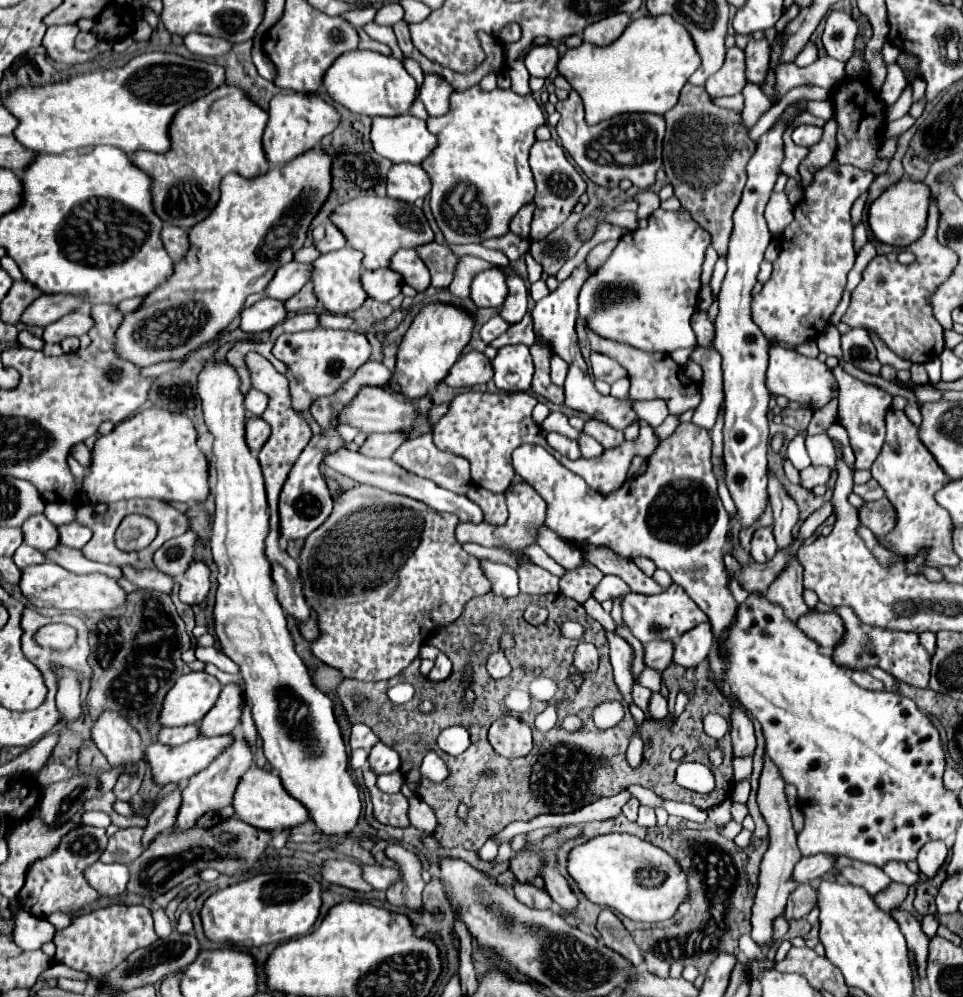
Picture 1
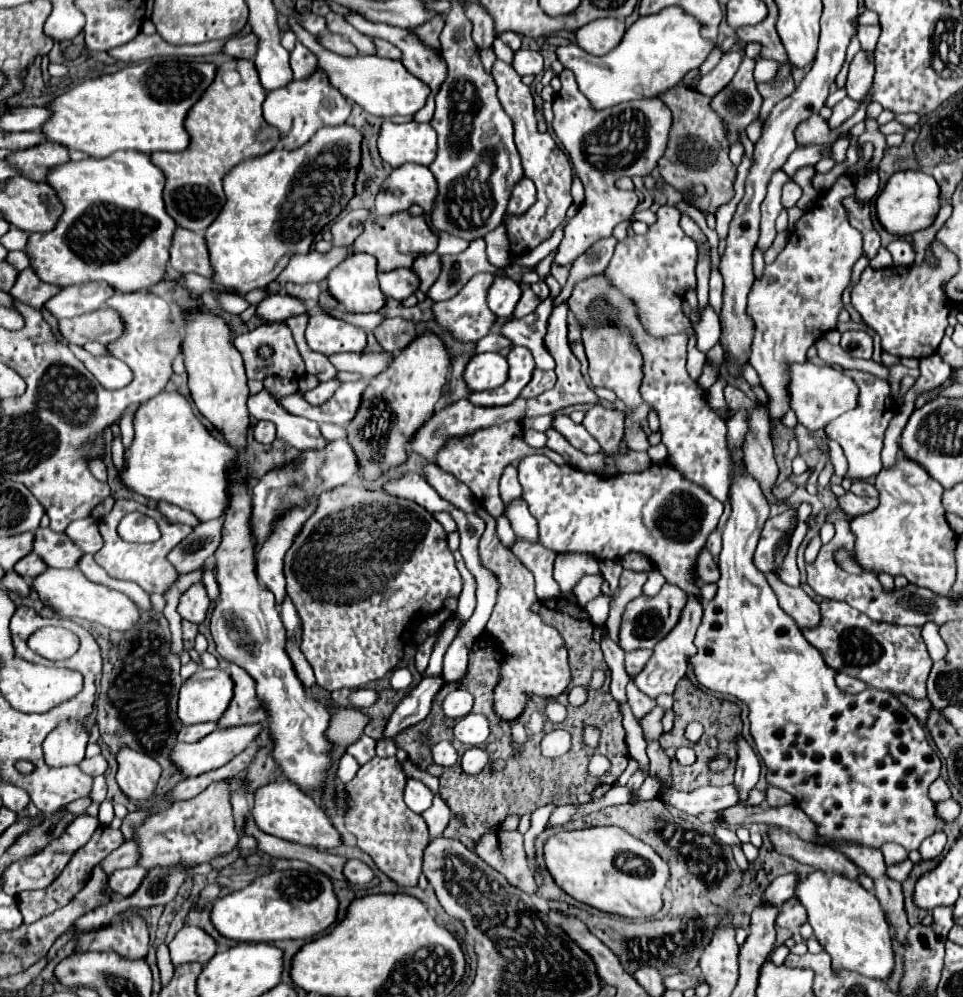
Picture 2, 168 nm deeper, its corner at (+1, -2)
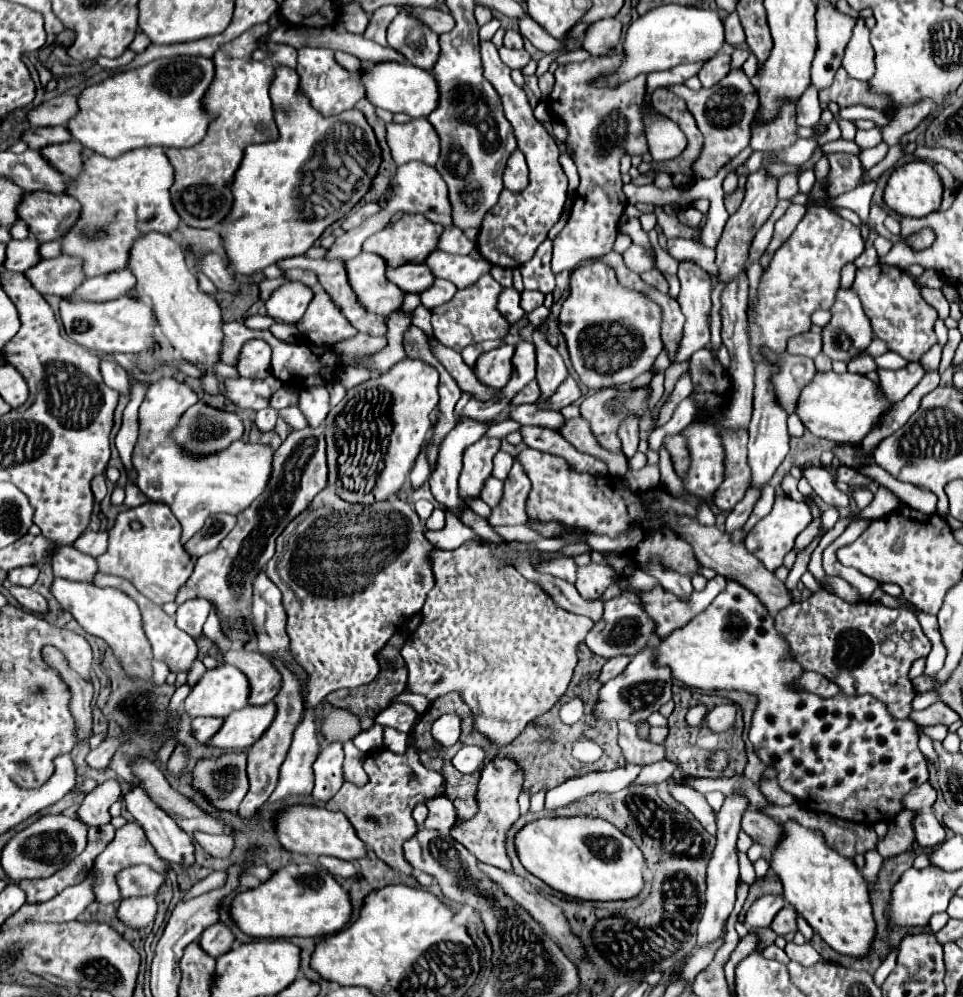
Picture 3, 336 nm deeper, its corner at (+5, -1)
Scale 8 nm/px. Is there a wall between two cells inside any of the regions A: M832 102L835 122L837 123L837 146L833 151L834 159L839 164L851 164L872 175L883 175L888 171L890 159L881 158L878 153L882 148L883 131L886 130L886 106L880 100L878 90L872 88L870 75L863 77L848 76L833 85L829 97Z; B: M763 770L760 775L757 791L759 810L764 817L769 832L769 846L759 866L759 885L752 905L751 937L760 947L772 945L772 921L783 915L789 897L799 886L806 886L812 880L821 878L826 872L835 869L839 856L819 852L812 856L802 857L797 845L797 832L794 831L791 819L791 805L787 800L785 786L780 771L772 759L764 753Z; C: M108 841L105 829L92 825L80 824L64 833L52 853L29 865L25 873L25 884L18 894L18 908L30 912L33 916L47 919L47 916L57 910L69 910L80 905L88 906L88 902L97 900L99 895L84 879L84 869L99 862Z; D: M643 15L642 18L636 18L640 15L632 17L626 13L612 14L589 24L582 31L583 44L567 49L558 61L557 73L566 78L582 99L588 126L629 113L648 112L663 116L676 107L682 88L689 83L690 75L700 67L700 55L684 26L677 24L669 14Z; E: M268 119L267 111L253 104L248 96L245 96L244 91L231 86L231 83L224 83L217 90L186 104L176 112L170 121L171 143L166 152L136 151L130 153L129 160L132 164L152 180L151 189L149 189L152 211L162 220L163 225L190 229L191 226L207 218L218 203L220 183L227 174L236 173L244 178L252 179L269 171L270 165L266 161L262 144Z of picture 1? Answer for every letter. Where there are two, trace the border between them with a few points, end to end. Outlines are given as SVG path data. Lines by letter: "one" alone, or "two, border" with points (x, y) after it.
A: one
B: two, border (803, 857), (795, 864), (792, 870), (793, 878), (800, 885)
C: one
D: two, border (632, 17), (621, 34), (606, 45), (595, 45), (587, 41), (583, 42)
E: one

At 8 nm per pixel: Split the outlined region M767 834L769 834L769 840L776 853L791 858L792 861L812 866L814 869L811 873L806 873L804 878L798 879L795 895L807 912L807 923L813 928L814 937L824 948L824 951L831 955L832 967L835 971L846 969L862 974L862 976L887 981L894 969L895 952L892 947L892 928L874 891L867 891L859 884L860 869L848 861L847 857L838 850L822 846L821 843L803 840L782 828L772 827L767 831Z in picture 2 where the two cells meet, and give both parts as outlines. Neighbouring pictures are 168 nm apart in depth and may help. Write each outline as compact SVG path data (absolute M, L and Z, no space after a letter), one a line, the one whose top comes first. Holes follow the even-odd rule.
M772 827L767 834L776 853L783 857L828 874L843 874L852 880L858 880L860 869L838 850L803 840L782 828Z
M814 869L798 879L795 895L807 912L814 937L831 955L835 971L846 969L887 981L894 969L892 928L874 891L867 891L859 883L843 874Z

